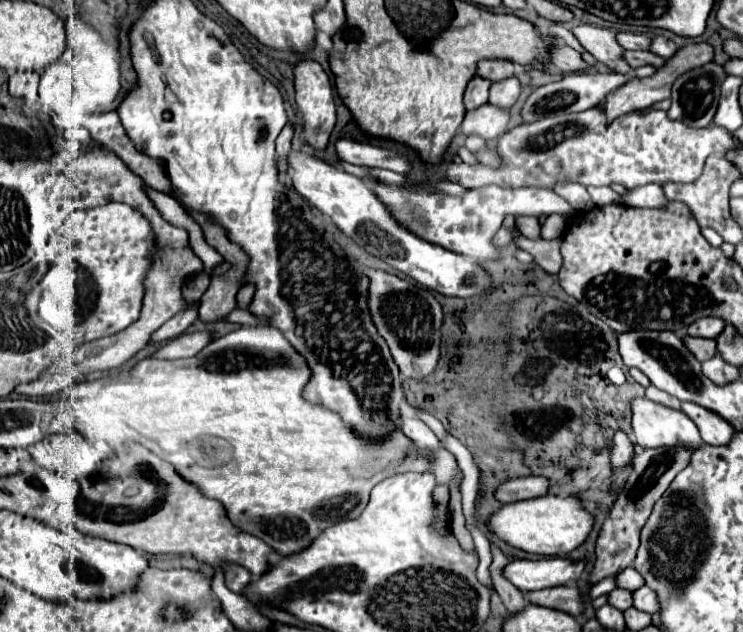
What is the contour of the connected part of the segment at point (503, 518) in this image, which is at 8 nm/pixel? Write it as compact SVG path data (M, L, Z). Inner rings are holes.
M536 497L534 501L520 501L520 503L508 503L500 507L492 519L490 529L498 539L504 539L506 543L536 555L566 555L580 547L592 533L594 527L594 515L582 505L578 497Z

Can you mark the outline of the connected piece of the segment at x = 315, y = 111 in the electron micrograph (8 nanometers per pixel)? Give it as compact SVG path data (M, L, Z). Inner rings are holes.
M304 59L294 67L294 89L296 89L296 105L304 115L304 133L306 141L316 147L324 149L328 145L328 137L336 125L336 107L332 97L332 85L318 61Z

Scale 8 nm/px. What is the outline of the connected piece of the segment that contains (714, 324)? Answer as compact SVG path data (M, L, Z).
M704 317L704 319L698 319L694 325L688 327L688 335L716 339L724 331L724 327L726 327L726 323L718 317Z

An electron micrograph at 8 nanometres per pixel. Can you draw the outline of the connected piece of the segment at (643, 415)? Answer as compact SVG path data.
M634 399L632 401L632 429L634 429L634 443L642 449L656 449L656 447L686 447L686 449L700 449L704 445L698 427L682 413L650 399Z

